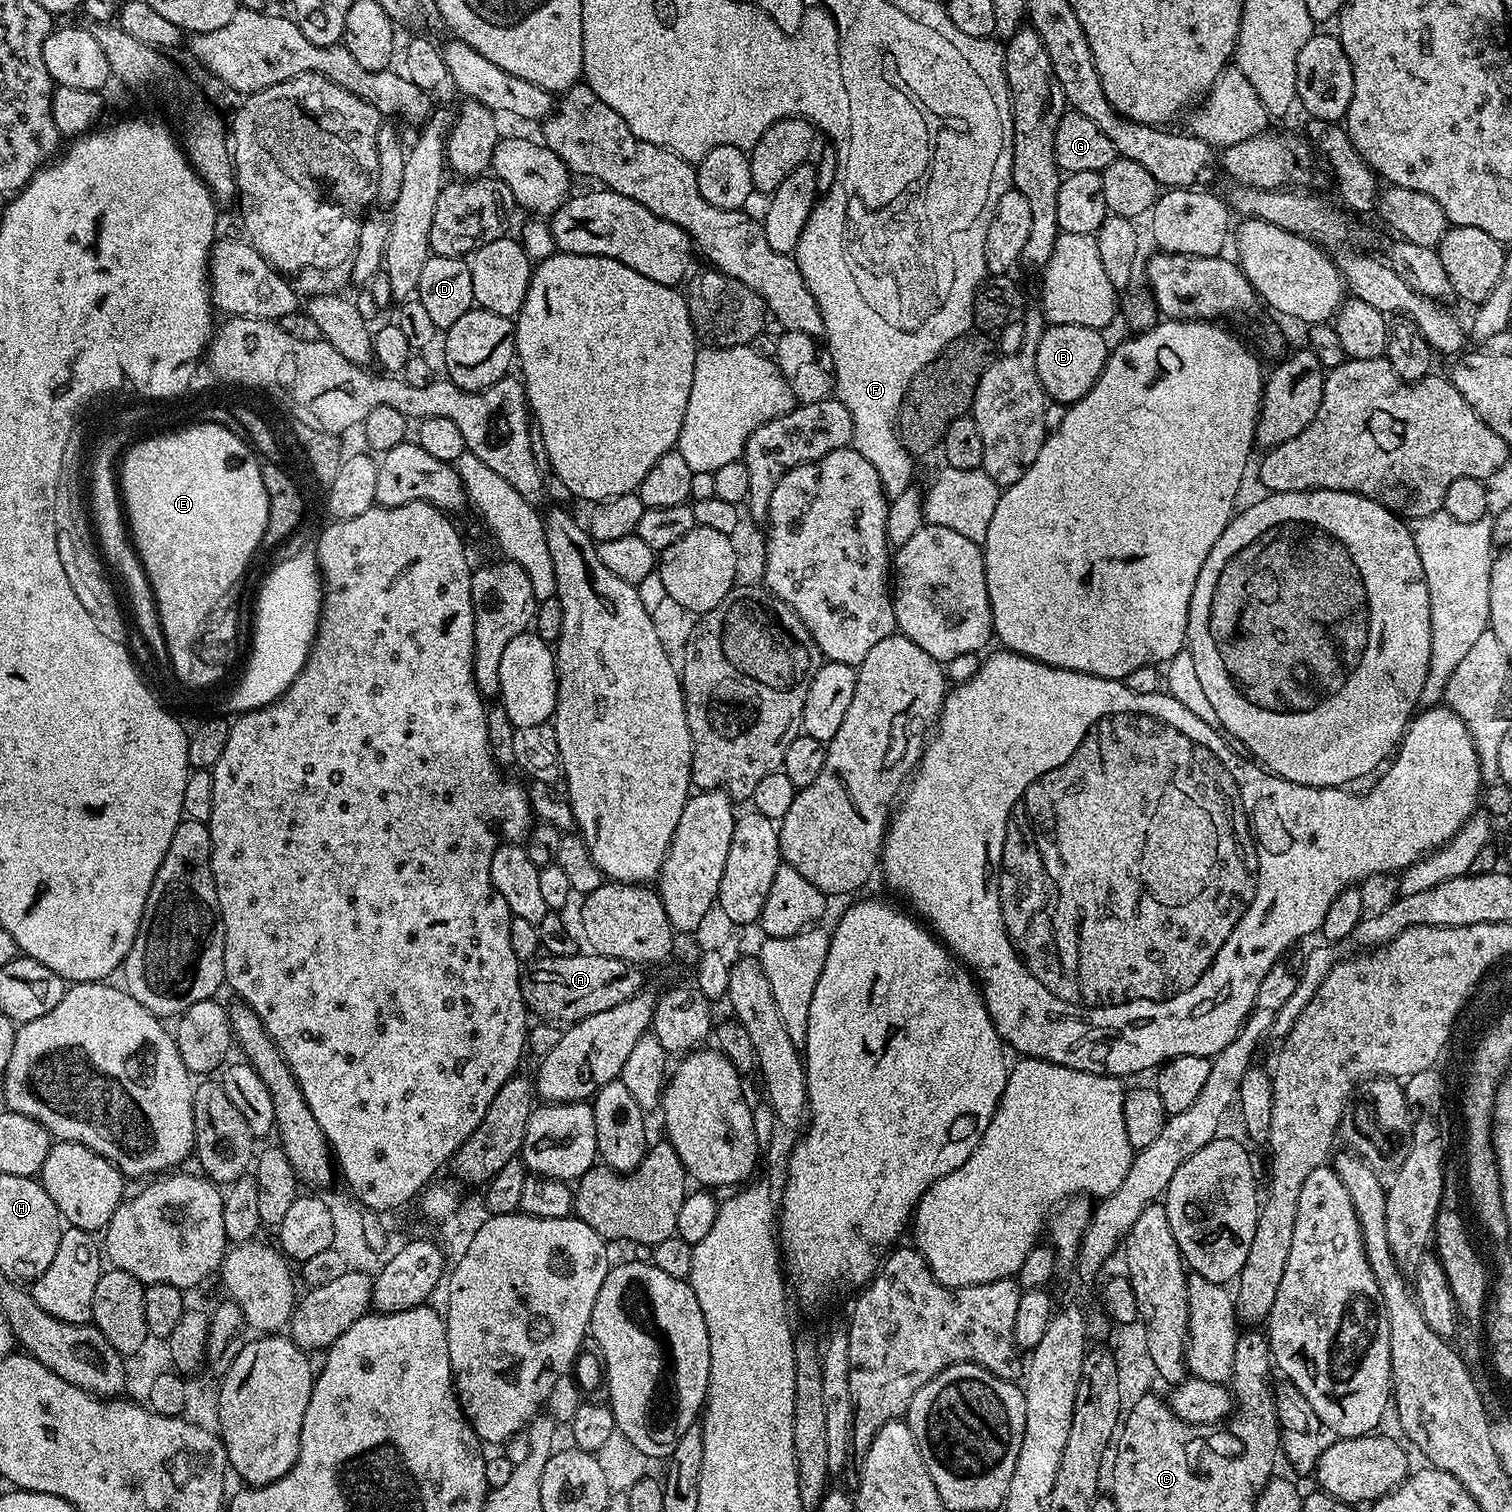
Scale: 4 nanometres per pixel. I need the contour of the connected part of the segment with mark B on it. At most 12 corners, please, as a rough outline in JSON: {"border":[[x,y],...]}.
{"border":[[1045,327],[1038,378],[1071,406],[1098,382],[1110,344],[1101,329]]}

